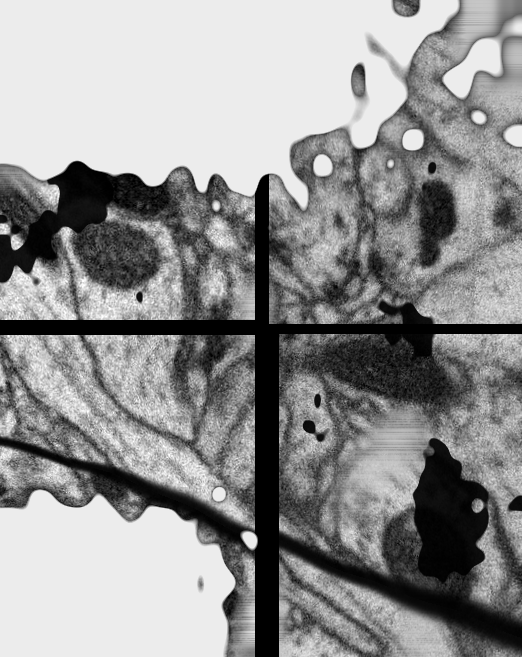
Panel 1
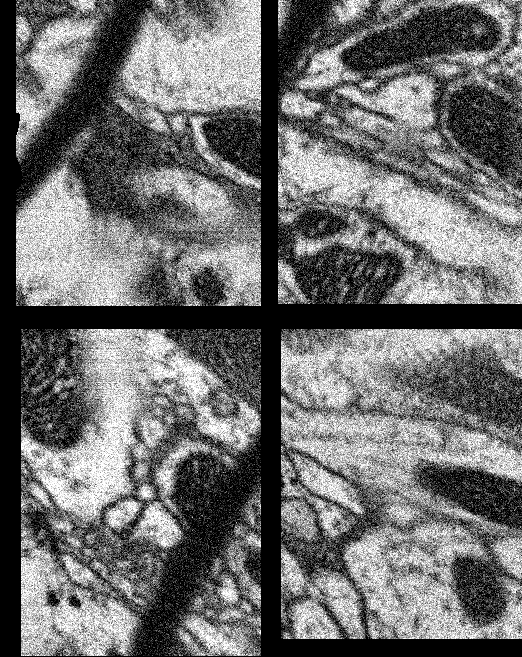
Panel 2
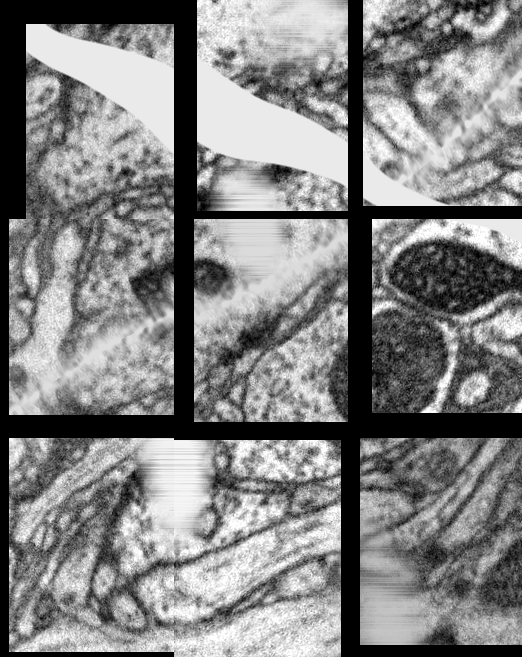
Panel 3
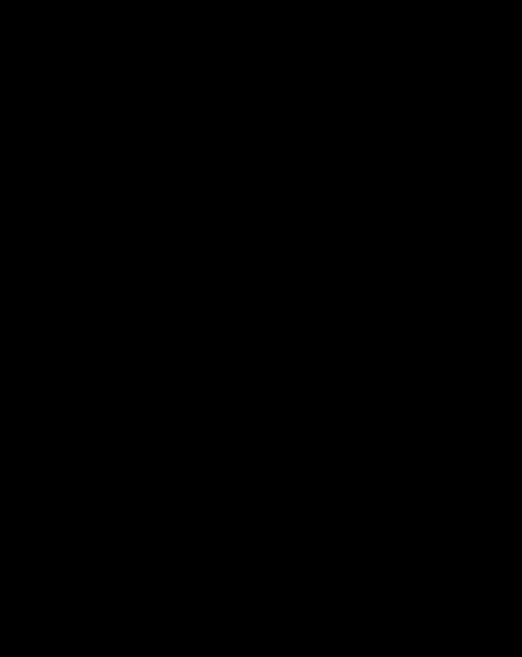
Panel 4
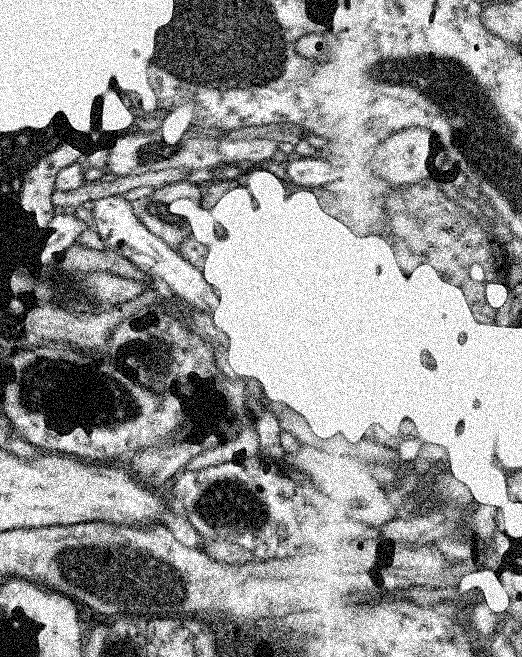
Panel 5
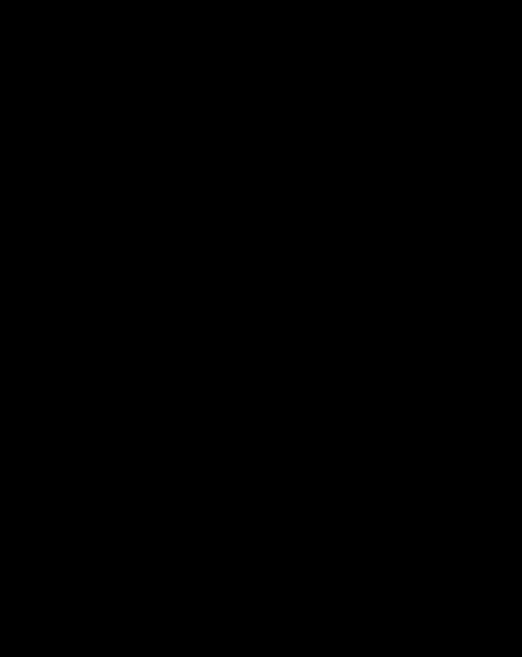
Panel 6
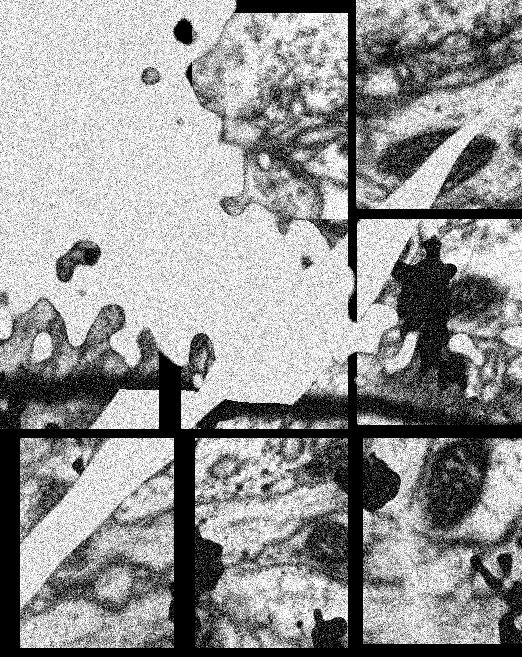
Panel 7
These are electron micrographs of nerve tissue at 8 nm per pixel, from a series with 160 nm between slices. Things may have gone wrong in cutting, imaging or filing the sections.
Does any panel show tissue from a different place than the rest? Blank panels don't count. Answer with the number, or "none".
1

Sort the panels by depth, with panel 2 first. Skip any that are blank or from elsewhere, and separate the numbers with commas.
2, 5, 3, 7

